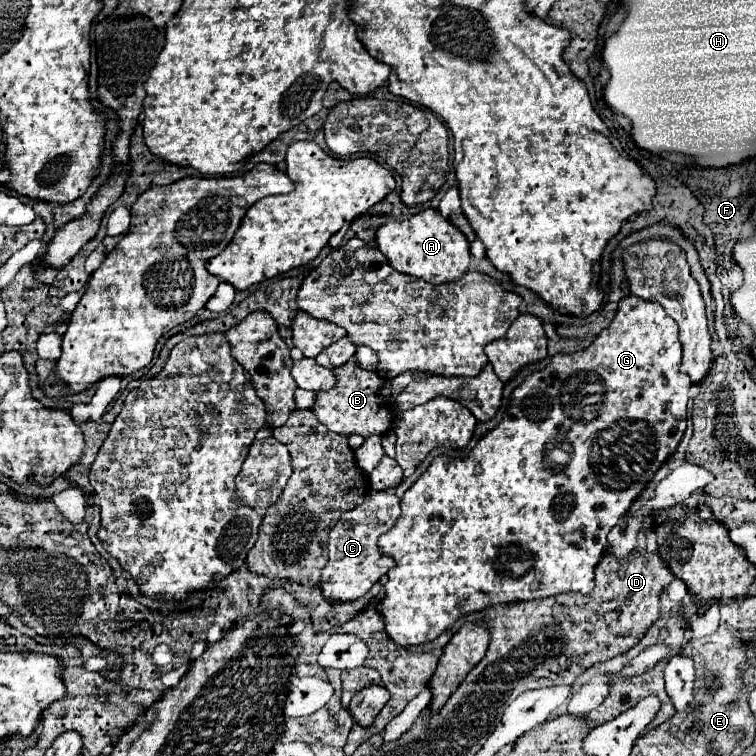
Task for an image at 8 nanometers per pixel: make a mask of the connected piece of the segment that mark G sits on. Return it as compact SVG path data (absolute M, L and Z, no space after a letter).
M625 296L619 302L617 314L613 322L593 340L593 344L575 354L557 354L549 360L547 368L541 372L531 374L525 382L513 390L509 408L501 424L485 434L471 456L465 460L455 460L449 456L439 456L433 464L425 470L425 474L405 492L401 500L401 518L395 526L379 538L381 554L395 560L395 568L387 572L385 582L385 596L381 600L381 616L385 620L387 636L399 646L419 646L425 642L435 640L445 630L449 630L461 616L471 612L481 612L489 606L497 604L515 604L525 600L541 600L551 598L563 592L579 592L589 594L595 586L595 566L599 564L605 546L607 534L619 522L619 518L629 510L631 502L641 496L647 484L653 480L655 472L667 460L667 456L677 448L687 428L687 402L689 402L689 388L691 380L687 374L679 372L681 364L681 342L679 342L679 328L675 320L661 308L657 302L641 300L639 296Z

